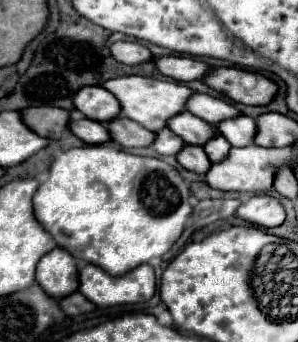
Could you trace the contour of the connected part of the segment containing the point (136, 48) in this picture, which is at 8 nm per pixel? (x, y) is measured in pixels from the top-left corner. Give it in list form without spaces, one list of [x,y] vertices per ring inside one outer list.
[[[114,42],[110,46],[110,54],[124,64],[140,64],[150,60],[150,50],[138,42]]]

